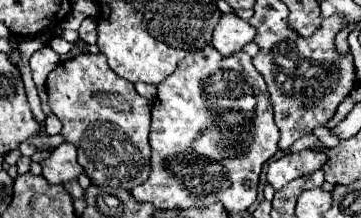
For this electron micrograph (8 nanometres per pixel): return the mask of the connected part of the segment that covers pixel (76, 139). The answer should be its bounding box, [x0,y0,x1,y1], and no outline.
[47,53,151,191]

